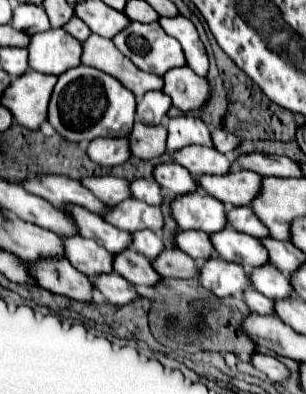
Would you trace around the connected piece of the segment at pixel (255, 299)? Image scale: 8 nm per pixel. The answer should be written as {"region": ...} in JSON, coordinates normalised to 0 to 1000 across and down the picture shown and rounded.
{"region":[[[804,734],[797,744],[791,744],[791,764],[810,774],[810,784],[817,789],[830,789],[830,794],[889,794],[895,799],[895,789],[889,789],[889,764],[882,759],[869,759],[856,744],[843,744],[843,739],[830,739],[830,734]]]}

